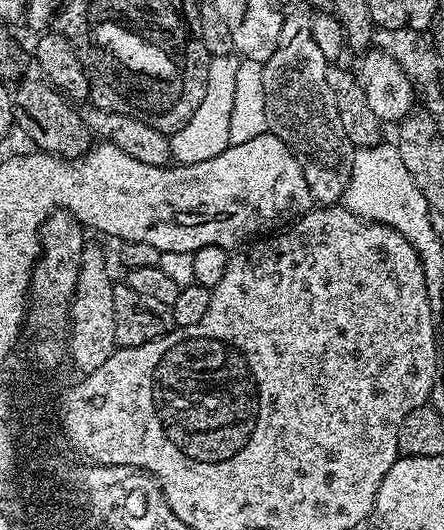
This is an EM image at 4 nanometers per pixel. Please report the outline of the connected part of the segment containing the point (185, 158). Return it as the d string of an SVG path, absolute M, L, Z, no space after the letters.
M236 54L214 55L207 69L207 88L203 102L195 111L191 120L181 130L170 136L170 156L182 166L210 160L228 148L230 144L231 112L235 99L235 73L238 72L241 59Z

